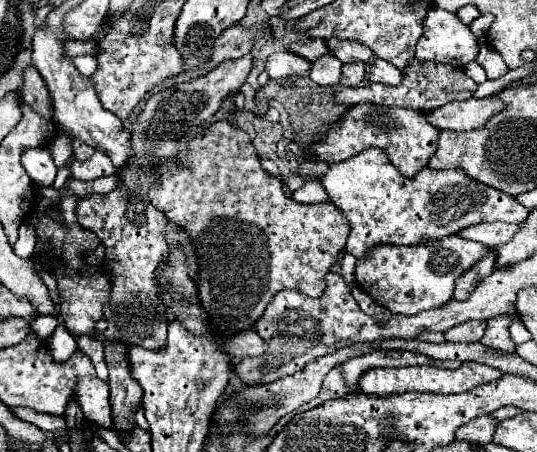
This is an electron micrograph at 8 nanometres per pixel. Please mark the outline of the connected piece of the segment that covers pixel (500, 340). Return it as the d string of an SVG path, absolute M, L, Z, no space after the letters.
M499 316L497 320L487 322L487 332L481 338L481 344L501 350L505 354L515 352L515 344L509 338L509 320L513 320L513 316Z

